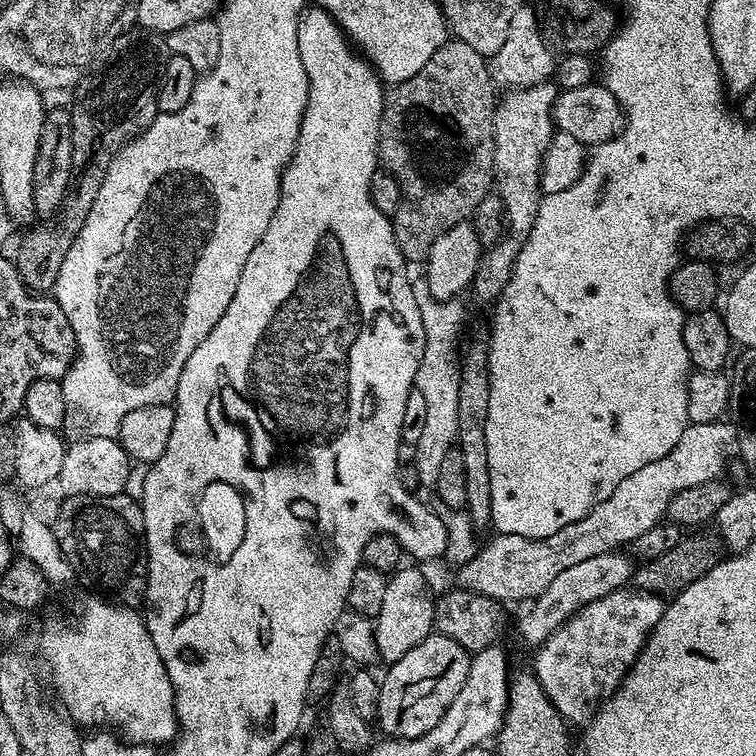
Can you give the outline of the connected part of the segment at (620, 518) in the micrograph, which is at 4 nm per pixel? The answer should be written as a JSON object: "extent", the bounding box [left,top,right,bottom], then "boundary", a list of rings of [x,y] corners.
{"extent":[459,423,738,602],"boundary":[[[689,423],[682,438],[678,438],[678,446],[674,446],[670,454],[658,458],[658,462],[642,466],[642,470],[634,470],[630,478],[618,482],[614,494],[610,494],[606,502],[598,502],[586,518],[570,522],[570,526],[562,526],[562,530],[558,530],[558,534],[550,534],[550,538],[531,540],[518,534],[493,535],[493,540],[485,548],[483,545],[476,555],[459,565],[459,587],[478,596],[488,596],[491,600],[531,602],[543,594],[546,586],[550,586],[562,570],[586,558],[594,558],[594,554],[614,552],[631,545],[638,534],[646,534],[646,530],[667,517],[670,502],[682,490],[710,482],[723,473],[720,471],[724,468],[724,452],[731,448],[733,451],[738,440],[737,429],[724,423]]]}

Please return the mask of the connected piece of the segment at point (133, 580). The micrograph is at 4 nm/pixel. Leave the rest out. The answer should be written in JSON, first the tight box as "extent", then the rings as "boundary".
{"extent":[52,496,148,608],"boundary":[[[70,496],[61,499],[60,509],[52,524],[62,554],[68,559],[73,573],[84,584],[97,588],[103,599],[113,604],[123,604],[125,608],[136,608],[143,601],[148,581],[148,557],[144,550],[144,512],[139,499],[119,496]]]}

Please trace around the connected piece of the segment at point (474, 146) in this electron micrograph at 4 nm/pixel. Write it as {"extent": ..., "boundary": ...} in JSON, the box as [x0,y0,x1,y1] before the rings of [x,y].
{"extent":[378,38,496,261],"boundary":[[[455,38],[449,39],[448,43],[442,45],[438,54],[434,54],[434,58],[430,58],[430,62],[426,62],[426,66],[422,66],[422,70],[418,70],[418,74],[414,74],[414,78],[406,78],[406,82],[391,85],[385,91],[384,109],[380,115],[378,160],[383,171],[390,173],[402,190],[400,205],[395,216],[391,217],[391,222],[400,253],[403,254],[405,261],[427,261],[431,247],[434,246],[434,242],[438,240],[439,236],[455,227],[456,224],[467,221],[476,211],[478,202],[482,202],[482,198],[493,191],[496,163],[494,162],[494,126],[492,125],[494,99],[492,100],[492,92],[494,93],[494,81],[489,61],[482,54],[478,54],[478,50],[474,50],[474,46],[466,46],[466,42]]]}

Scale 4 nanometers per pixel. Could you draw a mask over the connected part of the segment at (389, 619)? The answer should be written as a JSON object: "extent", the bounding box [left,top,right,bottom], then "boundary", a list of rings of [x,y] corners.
{"extent":[374,566,434,665],"boundary":[[[401,566],[388,576],[382,610],[374,617],[376,626],[376,651],[385,665],[398,662],[406,650],[414,650],[418,642],[433,635],[434,592],[428,589],[428,580],[416,568]]]}

